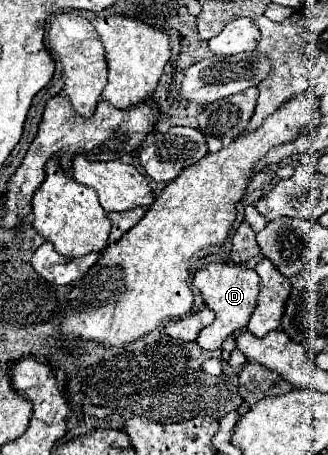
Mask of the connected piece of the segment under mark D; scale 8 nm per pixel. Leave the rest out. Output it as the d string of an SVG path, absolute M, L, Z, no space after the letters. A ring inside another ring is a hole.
M208 263L206 267L200 267L194 273L194 285L202 293L206 307L210 307L216 313L214 323L200 331L196 343L202 349L220 349L222 341L228 335L246 327L260 293L258 275L254 269L246 269L242 263Z

